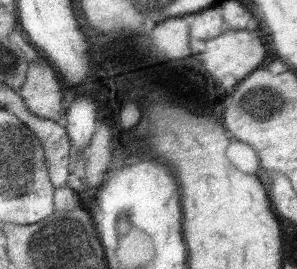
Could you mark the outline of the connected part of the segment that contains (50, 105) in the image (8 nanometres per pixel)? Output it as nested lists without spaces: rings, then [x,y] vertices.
[[[42,55],[38,57],[38,63],[28,61],[26,81],[18,95],[24,99],[24,105],[32,115],[60,123],[64,115],[62,93],[66,91],[62,91],[58,73],[52,71],[52,65]]]

